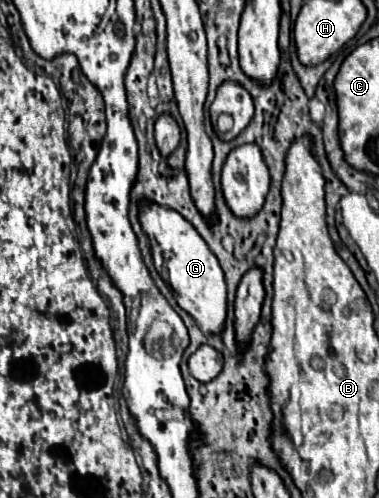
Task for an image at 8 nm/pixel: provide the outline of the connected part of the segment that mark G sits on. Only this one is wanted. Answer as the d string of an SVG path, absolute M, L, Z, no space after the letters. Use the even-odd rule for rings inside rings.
M150 201L140 205L138 219L150 241L154 267L160 277L164 277L166 269L166 283L172 287L176 303L196 319L204 333L220 333L226 319L226 283L222 267L206 241L178 211Z

